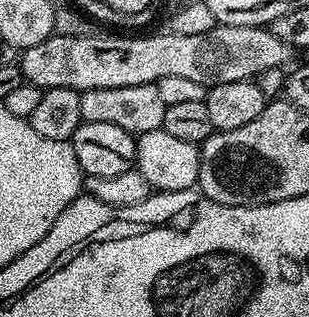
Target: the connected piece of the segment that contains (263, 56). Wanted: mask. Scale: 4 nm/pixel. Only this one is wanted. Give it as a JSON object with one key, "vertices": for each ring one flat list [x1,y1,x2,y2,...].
{"vertices":[[217,23,212,27,212,31,204,31,204,35,180,35,173,31,165,31,166,33,158,33,155,37,102,37,103,35,95,35,93,37,59,37,57,35,44,39,44,43,36,43,36,47,28,47,21,50,20,68,22,70,22,79,25,84,35,85,36,88,43,91,52,88,72,88,77,91,84,89,95,89,96,87,136,87,137,85,153,85,160,79,164,79,164,75,176,75,179,79,193,79,195,83,204,86,219,85,220,83,236,83,237,81,249,81,256,79,260,75,260,71,268,71,268,67,286,67,291,64,290,53,292,54,292,46,284,43,284,39,276,39,276,35,272,35,268,27,261,25,219,25]]}

